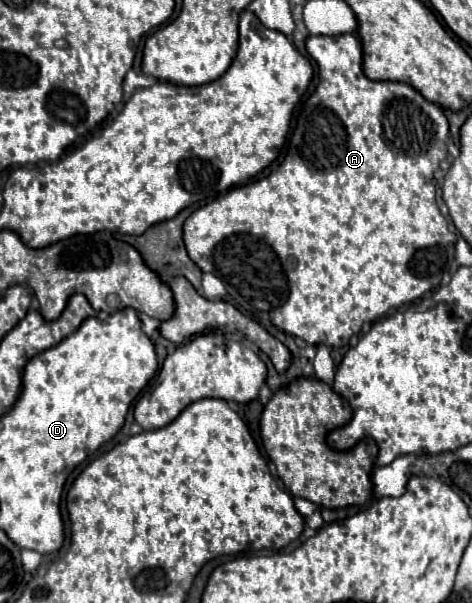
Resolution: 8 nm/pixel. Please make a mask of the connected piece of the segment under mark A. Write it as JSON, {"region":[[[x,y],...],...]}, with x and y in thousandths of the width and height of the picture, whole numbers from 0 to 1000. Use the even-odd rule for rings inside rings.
{"region":[[[746,58],[716,61],[653,61],[648,85],[674,108],[674,148],[644,167],[644,174],[627,184],[623,214],[610,231],[606,257],[597,270],[559,297],[534,300],[525,307],[496,310],[453,330],[449,337],[415,347],[390,367],[390,406],[403,430],[436,453],[458,456],[479,469],[483,486],[508,506],[508,516],[542,532],[564,532],[564,526],[623,559],[640,559],[657,572],[695,572],[695,575],[729,575],[742,562],[767,546],[771,536],[797,532],[818,522],[822,512],[843,509],[852,502],[877,499],[894,493],[915,476],[932,473],[941,456],[958,446],[966,449],[962,433],[962,406],[966,390],[949,383],[949,370],[936,360],[924,340],[924,310],[919,310],[919,284],[932,277],[932,267],[945,264],[945,227],[949,227],[949,197],[936,181],[911,167],[903,167],[877,144],[843,134],[784,134],[767,121],[767,78],[763,68]]]}

